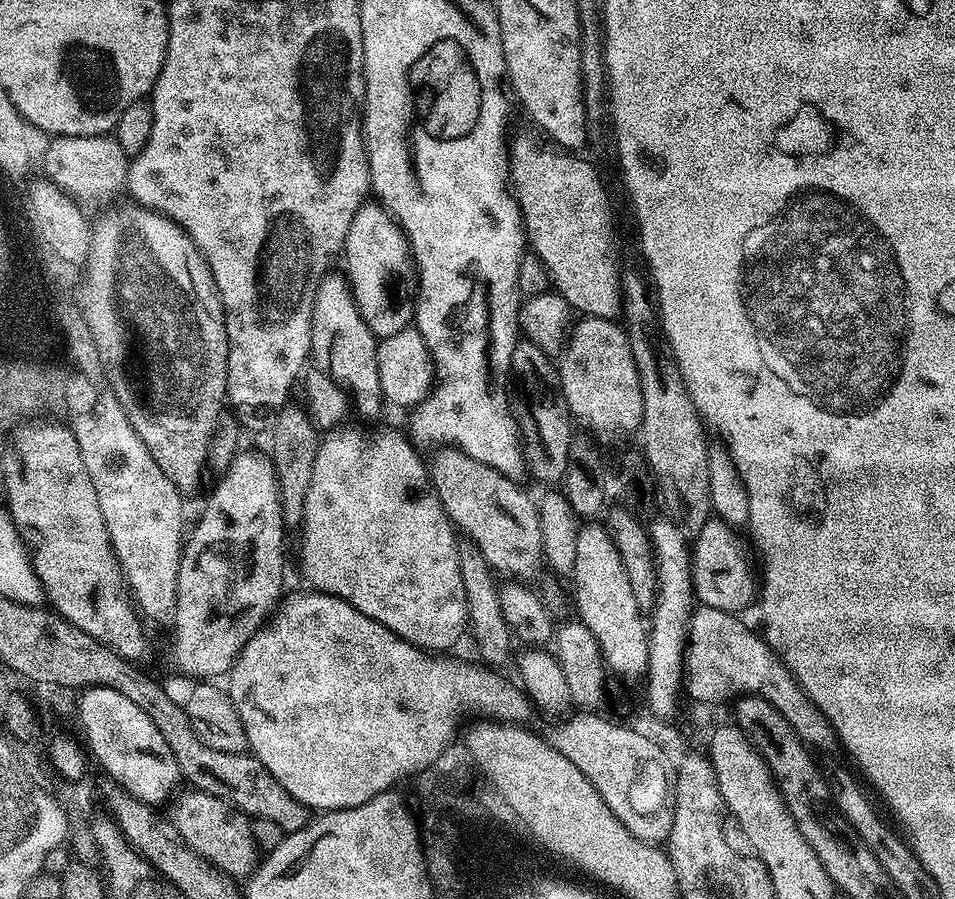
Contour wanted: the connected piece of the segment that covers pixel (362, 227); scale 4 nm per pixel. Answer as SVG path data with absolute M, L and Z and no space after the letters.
M376 202L361 204L344 239L343 260L348 267L346 279L352 287L354 302L376 337L393 336L413 323L418 280L414 275L412 249L387 208Z

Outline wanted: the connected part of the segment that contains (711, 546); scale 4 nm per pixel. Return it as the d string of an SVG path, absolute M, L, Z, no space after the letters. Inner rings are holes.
M709 518L706 526L694 537L690 548L690 565L692 572L692 587L697 601L705 608L717 608L733 614L743 613L743 608L748 608L758 600L758 572L752 569L752 556L744 545L744 540L726 521L719 518Z

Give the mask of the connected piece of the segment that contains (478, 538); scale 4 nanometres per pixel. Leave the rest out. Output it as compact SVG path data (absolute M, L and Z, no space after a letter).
M440 446L430 456L430 479L432 488L439 498L440 504L448 519L457 529L460 528L467 539L472 540L482 550L489 568L500 572L513 572L513 577L520 578L523 572L528 572L538 560L538 549L541 547L540 527L537 524L537 505L515 484L513 477L503 476L498 470L486 466L486 462L478 462L470 458L462 449L455 446Z

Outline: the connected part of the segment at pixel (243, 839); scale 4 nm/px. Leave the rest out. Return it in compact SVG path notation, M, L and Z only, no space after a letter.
M188 790L176 804L176 829L190 850L233 878L247 878L258 867L258 849L249 817L214 794Z

